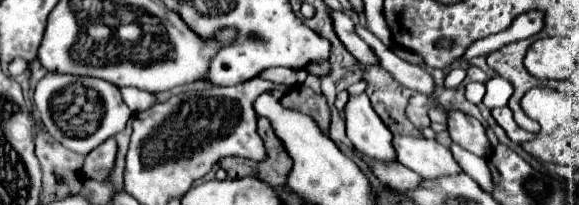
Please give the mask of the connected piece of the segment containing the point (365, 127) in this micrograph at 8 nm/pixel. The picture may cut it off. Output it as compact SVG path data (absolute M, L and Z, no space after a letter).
M366 94L350 96L346 104L346 134L360 154L372 160L396 162L392 134L370 106Z

